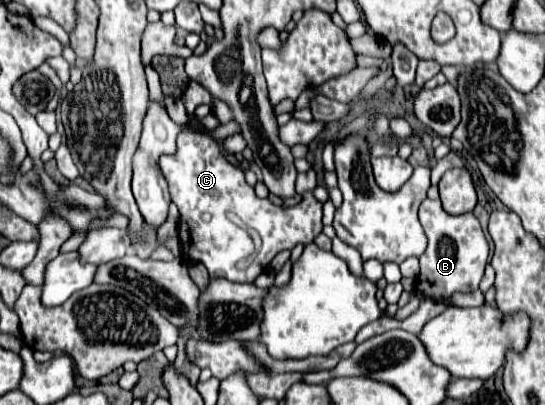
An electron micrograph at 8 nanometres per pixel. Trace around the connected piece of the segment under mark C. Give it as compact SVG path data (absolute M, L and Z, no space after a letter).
M184 128L172 156L160 156L160 170L168 182L170 198L180 210L178 238L182 256L206 266L210 278L252 284L268 270L272 258L296 244L310 244L322 232L322 204L306 192L296 206L278 208L260 200L244 180L240 168L232 166L208 134Z

